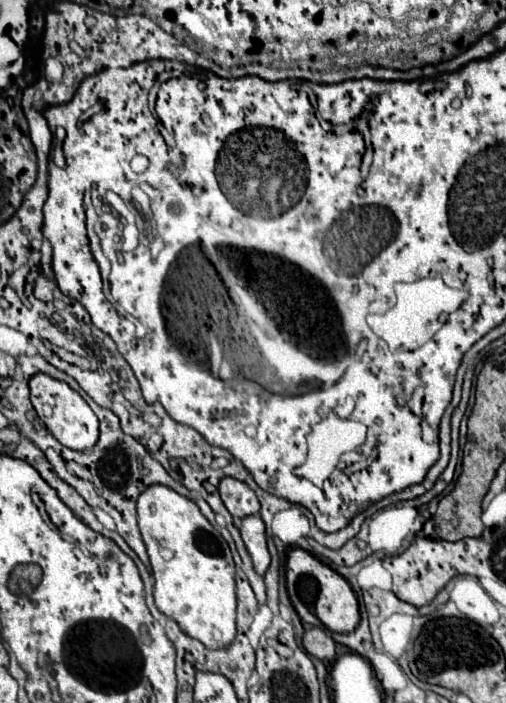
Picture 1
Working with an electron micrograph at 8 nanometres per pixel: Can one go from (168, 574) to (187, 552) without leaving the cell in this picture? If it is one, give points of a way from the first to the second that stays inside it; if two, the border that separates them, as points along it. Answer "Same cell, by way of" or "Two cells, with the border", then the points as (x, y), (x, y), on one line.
Same cell, by way of (180, 566)

